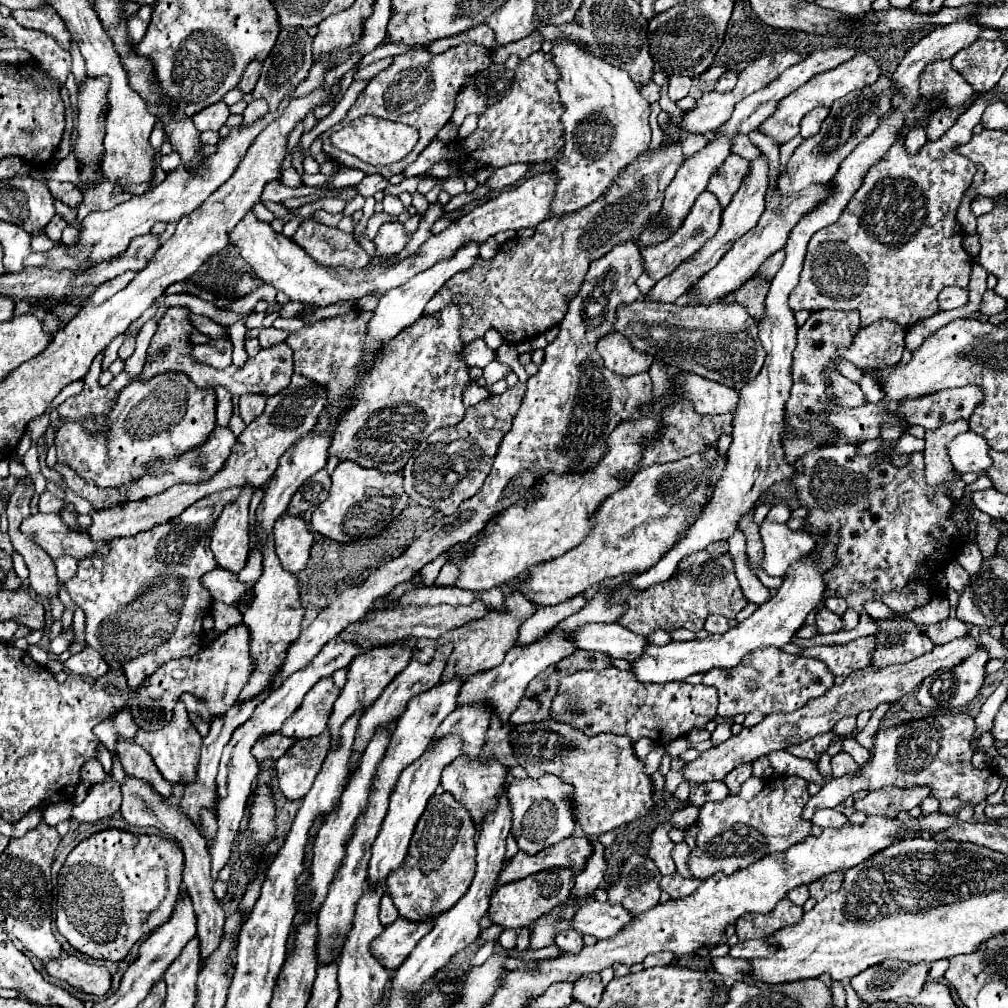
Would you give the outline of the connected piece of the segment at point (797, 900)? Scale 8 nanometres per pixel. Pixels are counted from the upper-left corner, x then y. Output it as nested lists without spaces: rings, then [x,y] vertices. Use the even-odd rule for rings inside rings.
[[[801,885],[801,887],[795,887],[787,893],[787,897],[795,903],[795,905],[803,905],[807,899],[809,899],[809,889],[807,885]]]

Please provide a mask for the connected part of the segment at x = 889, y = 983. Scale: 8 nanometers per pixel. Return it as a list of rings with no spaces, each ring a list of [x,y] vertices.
[[[919,963],[909,971],[885,971],[883,965],[865,969],[851,979],[851,987],[857,991],[863,1003],[875,1003],[877,999],[889,1001],[895,997],[915,997],[921,993],[927,981],[927,965]]]

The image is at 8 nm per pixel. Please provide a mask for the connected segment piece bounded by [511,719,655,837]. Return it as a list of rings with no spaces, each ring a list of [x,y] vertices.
[[[547,719],[515,725],[511,731],[511,747],[515,749],[515,757],[529,777],[553,773],[561,781],[573,785],[571,805],[575,805],[575,821],[585,837],[599,837],[649,815],[649,811],[655,807],[651,777],[645,775],[643,763],[635,757],[629,737],[611,733],[587,737],[569,725]]]

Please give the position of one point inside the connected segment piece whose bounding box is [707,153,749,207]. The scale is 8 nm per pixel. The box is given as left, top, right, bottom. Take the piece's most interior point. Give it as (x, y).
(725, 183)

